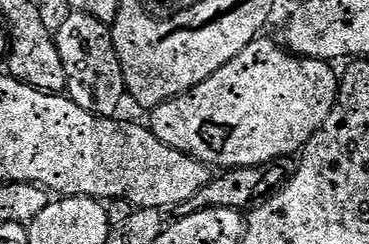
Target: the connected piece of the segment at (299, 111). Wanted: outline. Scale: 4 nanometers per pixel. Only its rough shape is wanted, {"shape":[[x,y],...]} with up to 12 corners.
{"shape":[[256,39],[148,128],[207,167],[301,154],[339,74]]}

